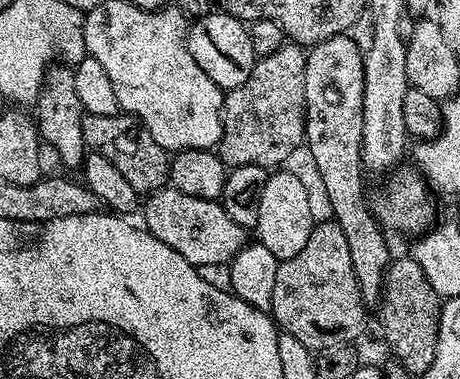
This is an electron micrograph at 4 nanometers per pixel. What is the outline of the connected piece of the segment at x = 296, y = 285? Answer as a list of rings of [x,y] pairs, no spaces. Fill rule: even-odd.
[[[335,219],[317,223],[310,238],[307,239],[306,246],[294,258],[279,261],[270,309],[273,321],[287,335],[302,342],[303,346],[319,350],[355,342],[365,331],[364,311],[366,305],[358,290],[358,278],[354,274],[354,262],[350,258],[350,242],[346,242],[342,226],[338,226]]]

